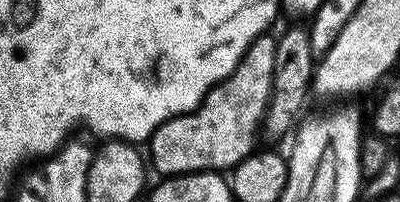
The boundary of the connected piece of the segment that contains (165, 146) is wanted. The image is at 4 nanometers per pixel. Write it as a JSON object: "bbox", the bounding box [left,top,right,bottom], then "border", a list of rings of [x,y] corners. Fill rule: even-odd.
{"bbox":[146,34,276,177],"border":[[[265,34],[248,45],[236,71],[210,89],[204,103],[196,111],[173,116],[152,131],[146,147],[152,151],[151,167],[153,164],[160,171],[161,177],[181,176],[183,172],[231,170],[239,160],[252,155],[257,147],[256,135],[260,132],[260,123],[263,120],[265,123],[266,109],[273,91],[272,71],[276,65],[276,45],[273,37],[270,37]]]}

